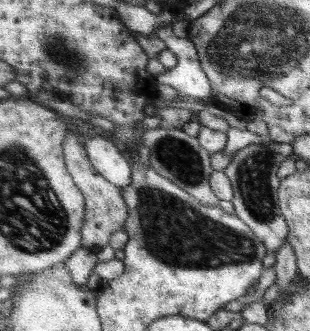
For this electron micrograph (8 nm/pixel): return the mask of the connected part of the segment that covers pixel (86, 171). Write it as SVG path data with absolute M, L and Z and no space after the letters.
M70 131L63 139L63 154L68 173L72 176L74 183L78 186L85 199L85 216L81 227L81 245L93 250L99 250L104 245L109 244L112 233L124 230L125 221L128 217L128 208L121 194L121 187L110 183L94 169L88 159L85 148Z

